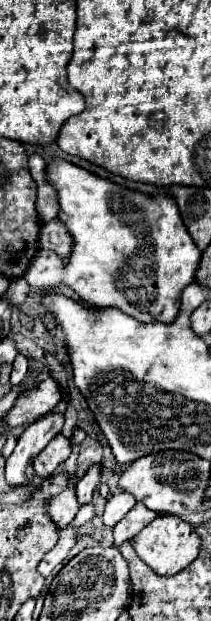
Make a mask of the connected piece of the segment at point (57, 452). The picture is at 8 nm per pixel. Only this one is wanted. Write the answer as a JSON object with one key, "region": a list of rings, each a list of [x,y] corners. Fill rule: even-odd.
{"region":[[[57,434],[57,438],[53,438],[53,442],[49,442],[47,448],[37,456],[35,462],[37,478],[41,480],[49,478],[55,472],[55,468],[69,458],[69,454],[71,454],[71,442],[65,436]]]}

